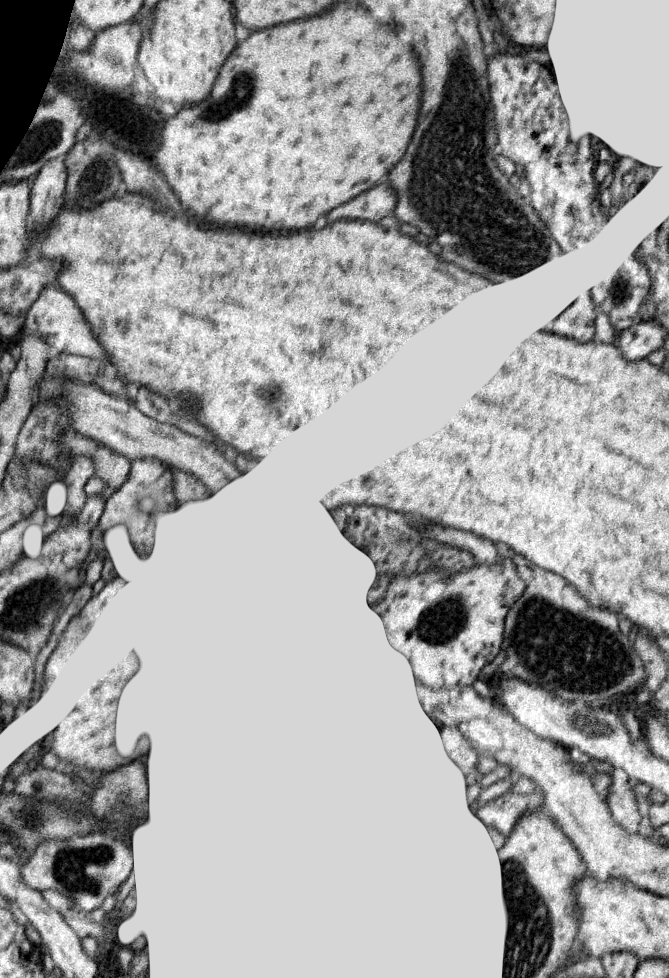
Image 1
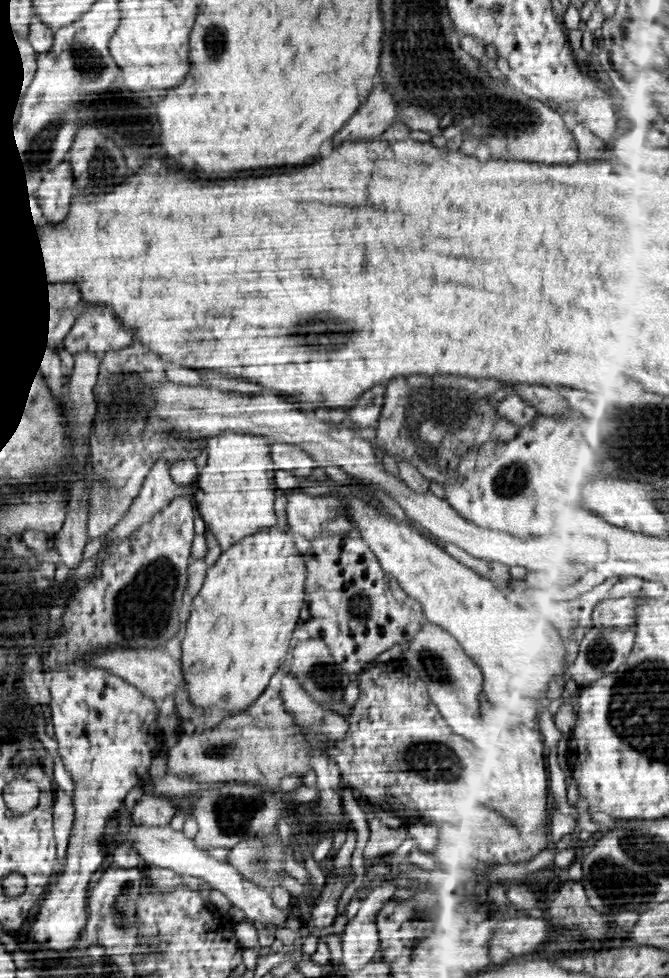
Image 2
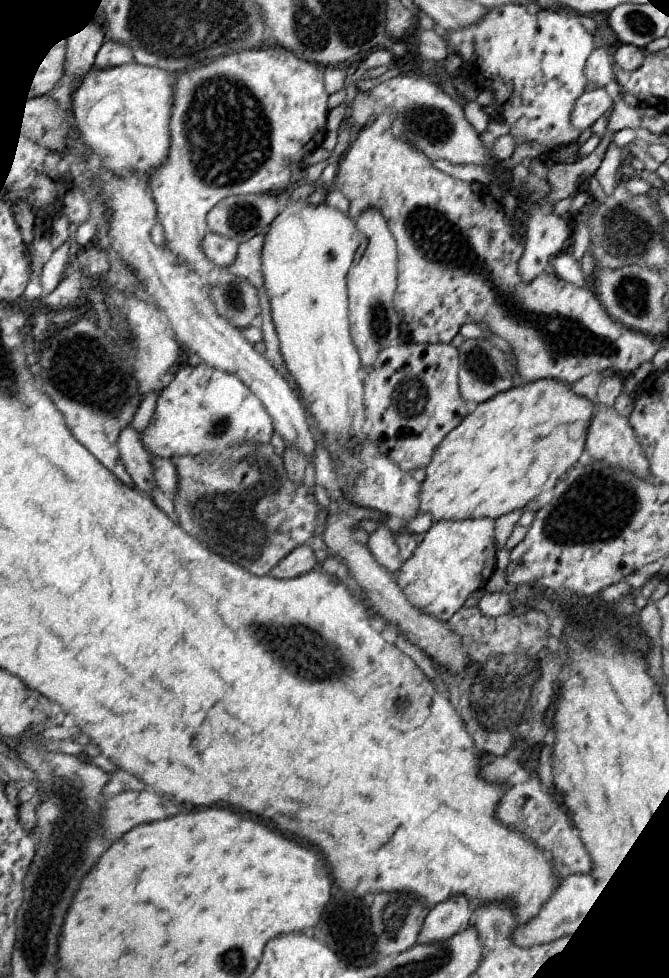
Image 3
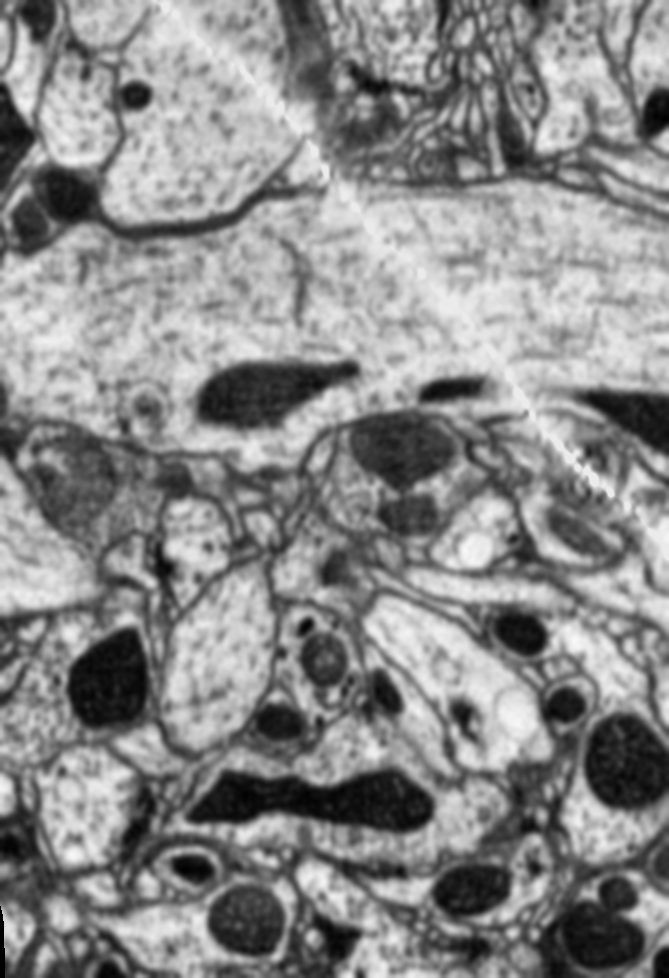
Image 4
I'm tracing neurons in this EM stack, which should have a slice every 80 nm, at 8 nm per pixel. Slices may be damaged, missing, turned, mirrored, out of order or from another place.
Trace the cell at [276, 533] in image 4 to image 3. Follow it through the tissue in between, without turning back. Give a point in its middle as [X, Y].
[381, 543]

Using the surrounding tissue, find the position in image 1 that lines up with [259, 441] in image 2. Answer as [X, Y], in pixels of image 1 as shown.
[177, 480]

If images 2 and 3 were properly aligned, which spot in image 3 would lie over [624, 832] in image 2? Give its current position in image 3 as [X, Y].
[320, 53]

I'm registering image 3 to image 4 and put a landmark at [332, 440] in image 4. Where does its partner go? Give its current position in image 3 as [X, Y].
[271, 567]

